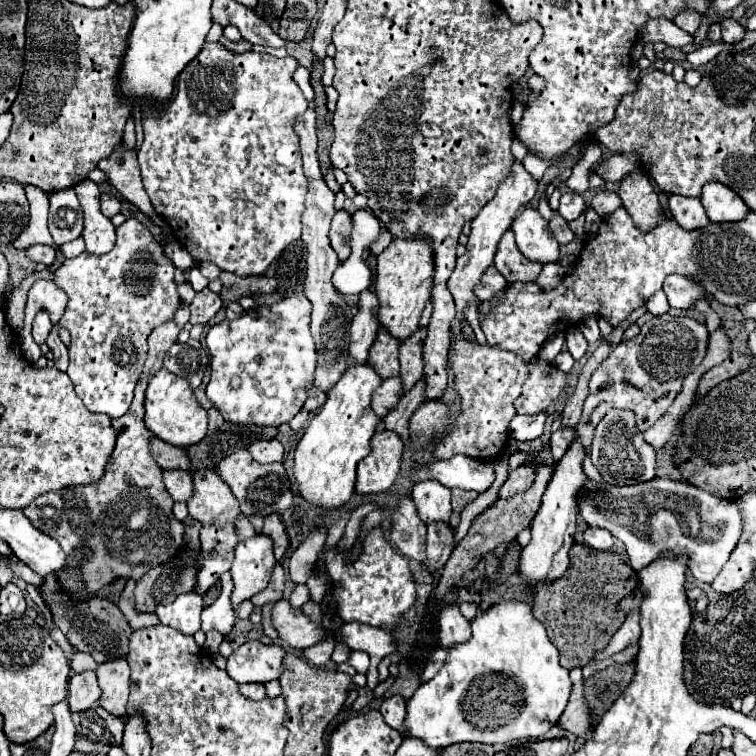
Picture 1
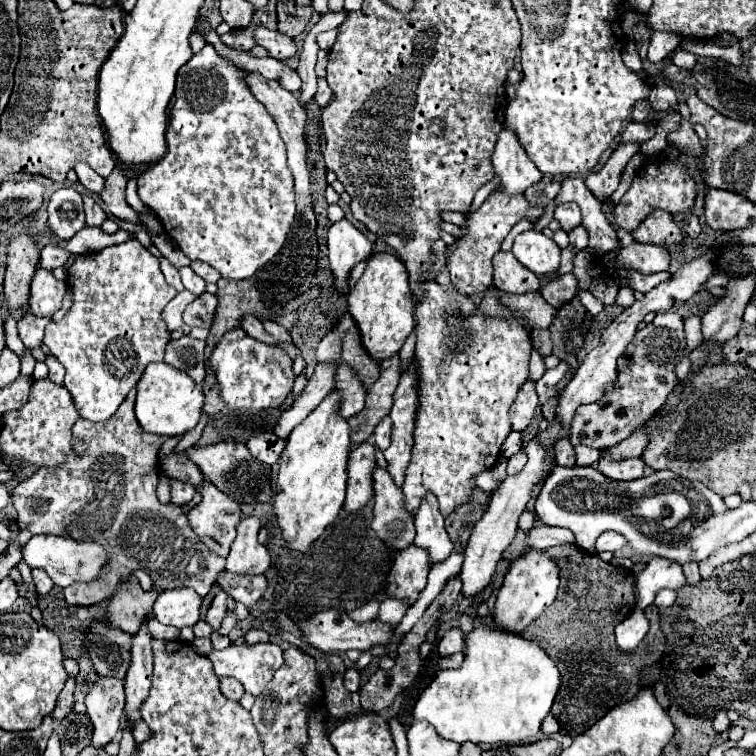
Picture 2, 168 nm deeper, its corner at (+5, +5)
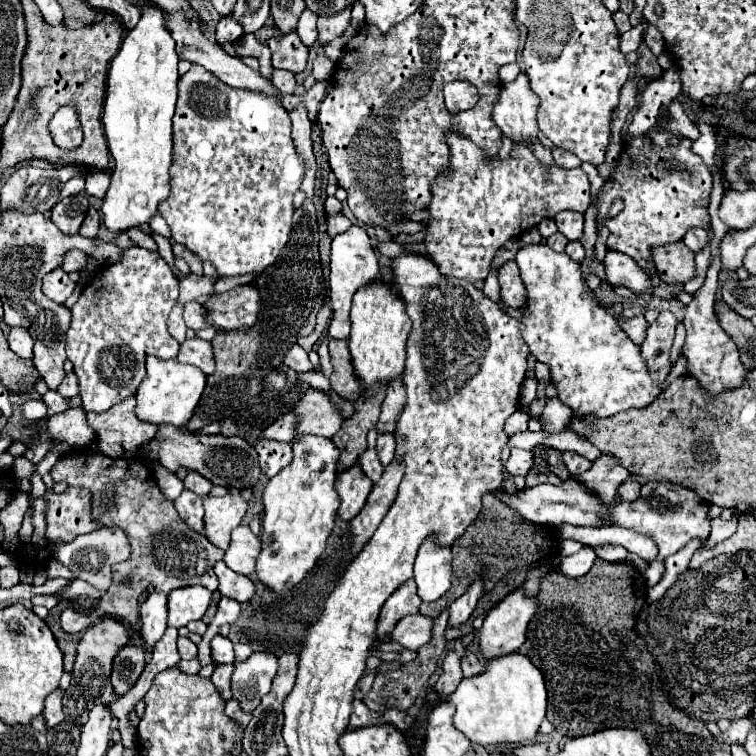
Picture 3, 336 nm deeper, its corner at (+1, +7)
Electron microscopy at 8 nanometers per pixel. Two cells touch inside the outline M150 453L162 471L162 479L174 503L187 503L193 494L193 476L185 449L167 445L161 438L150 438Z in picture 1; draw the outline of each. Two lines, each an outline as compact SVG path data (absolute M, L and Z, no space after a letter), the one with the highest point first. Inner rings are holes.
M150 438L150 453L153 455L161 470L181 469L191 471L190 461L185 449L167 445L161 438Z
M181 469L163 470L162 479L174 503L187 503L193 494L192 471Z

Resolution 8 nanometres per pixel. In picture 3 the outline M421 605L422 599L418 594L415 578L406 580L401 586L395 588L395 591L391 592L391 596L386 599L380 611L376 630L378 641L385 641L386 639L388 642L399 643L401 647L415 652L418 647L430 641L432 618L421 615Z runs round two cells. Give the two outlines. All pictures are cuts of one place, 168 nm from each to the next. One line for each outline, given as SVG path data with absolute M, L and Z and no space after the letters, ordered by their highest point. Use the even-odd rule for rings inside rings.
M415 578L406 580L401 586L395 588L380 611L376 630L378 641L385 641L399 620L420 613L421 605L422 599L418 594Z
M416 613L397 622L386 641L399 643L401 647L417 651L418 647L431 640L432 618Z

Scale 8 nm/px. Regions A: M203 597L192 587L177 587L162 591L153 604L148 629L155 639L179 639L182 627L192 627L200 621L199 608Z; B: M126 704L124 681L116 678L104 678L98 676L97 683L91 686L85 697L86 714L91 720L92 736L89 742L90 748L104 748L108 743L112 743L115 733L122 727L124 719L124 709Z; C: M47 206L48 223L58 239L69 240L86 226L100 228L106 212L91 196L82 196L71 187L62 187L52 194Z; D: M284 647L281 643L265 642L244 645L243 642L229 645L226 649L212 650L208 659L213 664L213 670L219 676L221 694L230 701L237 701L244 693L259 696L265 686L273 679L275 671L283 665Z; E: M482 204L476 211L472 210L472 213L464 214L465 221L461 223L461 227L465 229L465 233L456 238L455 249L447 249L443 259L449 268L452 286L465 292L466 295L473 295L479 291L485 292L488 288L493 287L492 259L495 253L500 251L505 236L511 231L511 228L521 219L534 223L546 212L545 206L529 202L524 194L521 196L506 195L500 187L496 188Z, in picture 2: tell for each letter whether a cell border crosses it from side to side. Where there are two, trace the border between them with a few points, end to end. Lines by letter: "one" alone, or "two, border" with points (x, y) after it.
A: two, border (151, 617), (165, 624), (178, 630)
B: one
C: two, border (83, 196), (84, 223), (86, 225)
D: two, border (219, 676), (230, 675), (236, 678), (241, 683), (245, 692)
E: one

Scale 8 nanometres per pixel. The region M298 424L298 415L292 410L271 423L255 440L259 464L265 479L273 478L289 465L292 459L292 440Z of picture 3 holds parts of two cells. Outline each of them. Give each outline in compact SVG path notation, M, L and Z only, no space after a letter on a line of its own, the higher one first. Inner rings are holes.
M292 410L287 412L271 423L263 433L261 438L276 439L282 442L292 442L294 440L294 433L296 432L298 424L298 415Z
M260 436L255 440L254 447L259 455L259 464L265 479L273 478L280 473L292 459L292 442L282 442Z

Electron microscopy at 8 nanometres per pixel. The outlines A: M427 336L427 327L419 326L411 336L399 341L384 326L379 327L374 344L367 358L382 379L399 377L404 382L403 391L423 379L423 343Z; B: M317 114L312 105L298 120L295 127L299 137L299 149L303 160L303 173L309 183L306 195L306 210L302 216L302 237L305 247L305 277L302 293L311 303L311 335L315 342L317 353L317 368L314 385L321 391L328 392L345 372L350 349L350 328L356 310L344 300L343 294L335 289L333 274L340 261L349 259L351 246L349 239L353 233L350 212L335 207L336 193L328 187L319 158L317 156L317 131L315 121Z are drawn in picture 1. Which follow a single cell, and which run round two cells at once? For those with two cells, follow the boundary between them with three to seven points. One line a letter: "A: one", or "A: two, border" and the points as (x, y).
A: two, border (401, 341), (398, 351), (399, 376)
B: two, border (336, 210), (330, 220), (328, 239), (330, 247), (341, 260)

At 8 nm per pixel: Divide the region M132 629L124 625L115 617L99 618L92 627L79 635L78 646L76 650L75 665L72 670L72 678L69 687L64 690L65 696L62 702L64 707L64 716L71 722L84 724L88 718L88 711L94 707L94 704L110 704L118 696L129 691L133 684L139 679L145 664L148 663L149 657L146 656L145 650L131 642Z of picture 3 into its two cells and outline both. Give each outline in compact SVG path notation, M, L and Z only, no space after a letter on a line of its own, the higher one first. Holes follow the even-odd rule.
M106 617L99 618L92 627L79 635L71 683L64 690L65 696L62 702L66 720L84 724L88 718L88 711L94 707L94 704L110 704L117 699L118 695L114 692L110 681L113 658L123 646L130 644L131 633L132 629L119 619Z
M126 644L117 652L113 658L110 681L118 696L133 687L148 660L145 650L135 644Z

